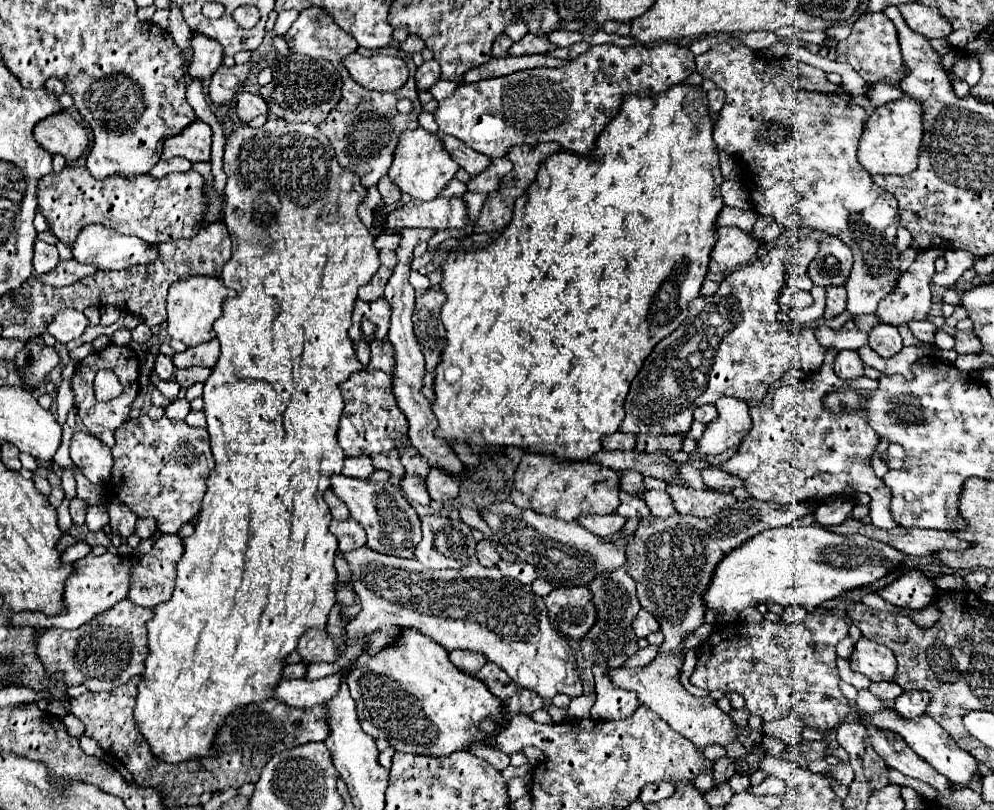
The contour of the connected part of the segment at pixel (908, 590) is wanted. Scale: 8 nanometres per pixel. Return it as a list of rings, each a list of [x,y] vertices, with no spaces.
[[[912,570],[898,578],[894,584],[878,592],[886,602],[898,606],[898,608],[908,608],[908,610],[922,610],[926,608],[936,596],[938,588],[936,584],[926,578],[920,570]]]

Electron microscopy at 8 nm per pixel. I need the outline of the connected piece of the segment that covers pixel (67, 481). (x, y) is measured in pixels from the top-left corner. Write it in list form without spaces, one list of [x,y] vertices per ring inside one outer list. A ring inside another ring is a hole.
[[[64,470],[62,474],[62,488],[64,488],[64,496],[68,500],[72,500],[76,496],[76,484],[74,484],[74,472],[72,470]]]

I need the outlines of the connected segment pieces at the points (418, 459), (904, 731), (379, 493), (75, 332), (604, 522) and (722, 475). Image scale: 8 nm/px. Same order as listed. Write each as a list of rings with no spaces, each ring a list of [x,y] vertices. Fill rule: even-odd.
[[[398,444],[398,450],[400,450],[400,462],[402,462],[404,468],[406,468],[406,474],[410,472],[410,474],[416,474],[416,476],[420,476],[420,478],[428,476],[430,466],[428,466],[428,462],[418,454],[416,448],[402,448],[402,444]]]
[[[884,710],[884,712],[876,712],[876,714],[870,714],[868,718],[874,726],[878,728],[884,728],[884,730],[890,730],[890,732],[898,732],[906,744],[920,756],[924,758],[930,766],[934,766],[940,774],[944,774],[950,782],[962,786],[962,784],[970,784],[970,780],[974,780],[974,776],[978,776],[978,760],[974,756],[970,756],[966,750],[962,750],[954,740],[952,736],[940,728],[940,724],[936,724],[930,716],[918,716],[914,720],[904,720],[900,718],[894,710]]]
[[[338,474],[338,476],[332,476],[332,490],[348,506],[350,518],[354,518],[366,530],[368,548],[380,554],[390,554],[398,558],[414,558],[414,548],[422,540],[420,520],[416,516],[416,510],[406,502],[406,498],[396,486],[392,486],[390,482],[372,484],[368,480],[354,480]]]
[[[62,310],[54,316],[52,324],[48,326],[48,332],[62,344],[70,342],[70,340],[76,340],[84,334],[88,326],[88,318],[84,316],[84,312],[78,312],[78,310]]]
[[[592,514],[592,516],[580,516],[578,522],[592,534],[596,536],[602,536],[602,538],[608,538],[612,534],[616,534],[624,524],[626,524],[626,518],[622,518],[620,514],[608,514],[608,516],[598,516],[598,514]]]
[[[714,466],[702,470],[702,478],[704,478],[704,484],[708,488],[724,488],[724,486],[736,488],[736,486],[744,486],[740,482],[740,478],[736,478],[732,474],[726,474],[726,472],[722,472],[720,468],[714,468]]]

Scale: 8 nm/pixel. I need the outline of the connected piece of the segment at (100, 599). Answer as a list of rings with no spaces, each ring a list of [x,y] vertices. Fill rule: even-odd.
[[[106,552],[104,556],[94,556],[88,554],[86,558],[76,562],[78,572],[66,580],[66,592],[64,592],[64,602],[66,602],[66,612],[60,616],[44,616],[42,612],[20,612],[12,616],[14,626],[34,626],[34,628],[62,628],[62,630],[76,630],[82,624],[90,622],[94,616],[110,610],[116,602],[124,600],[130,592],[130,574],[132,568],[136,566],[136,558],[132,556],[120,556],[120,554],[110,554]]]

